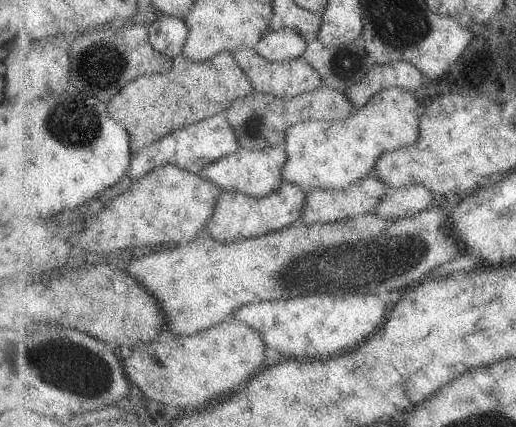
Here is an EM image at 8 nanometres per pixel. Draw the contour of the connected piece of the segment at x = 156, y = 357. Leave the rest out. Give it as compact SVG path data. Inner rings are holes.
M225 321L195 337L175 339L167 337L140 345L126 352L124 367L127 376L145 398L155 399L165 405L179 405L191 411L207 405L225 393L235 391L249 379L253 379L265 365L266 341L256 329L245 323Z

